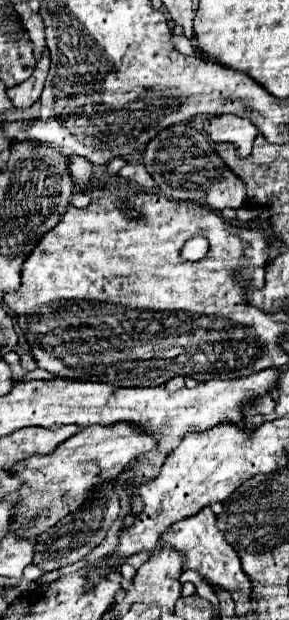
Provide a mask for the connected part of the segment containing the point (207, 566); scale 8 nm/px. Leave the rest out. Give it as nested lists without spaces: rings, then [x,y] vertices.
[[[203,508],[203,512],[185,518],[179,524],[173,524],[173,528],[169,528],[169,532],[161,536],[161,540],[171,544],[175,550],[181,550],[181,554],[185,554],[183,570],[195,570],[207,584],[227,590],[235,602],[251,602],[251,594],[253,594],[251,578],[241,570],[239,556],[227,544],[223,532],[217,528],[215,514],[211,512],[211,508]]]

